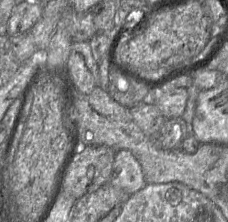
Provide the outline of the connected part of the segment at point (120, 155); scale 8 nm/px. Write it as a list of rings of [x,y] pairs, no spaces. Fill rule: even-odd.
[[[116,151],[108,184],[122,189],[129,195],[137,193],[146,185],[141,165],[131,151]]]

